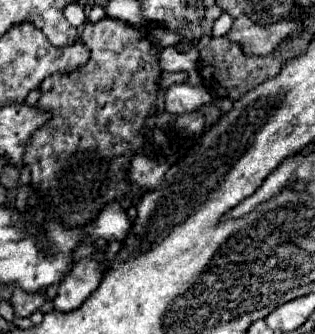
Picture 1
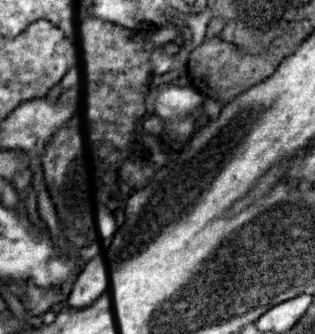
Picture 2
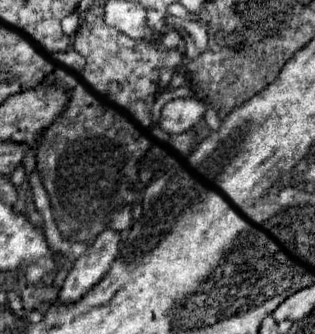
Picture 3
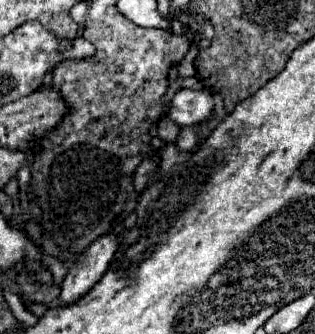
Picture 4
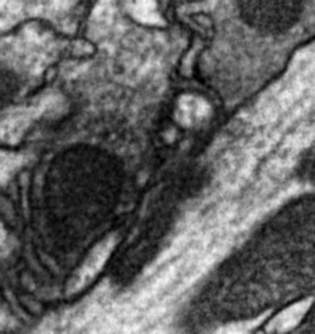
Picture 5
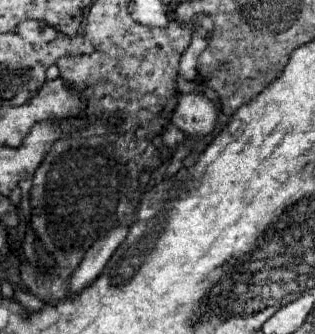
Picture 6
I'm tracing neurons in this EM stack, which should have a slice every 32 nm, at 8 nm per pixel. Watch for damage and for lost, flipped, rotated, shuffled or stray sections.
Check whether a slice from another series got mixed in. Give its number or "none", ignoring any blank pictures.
none

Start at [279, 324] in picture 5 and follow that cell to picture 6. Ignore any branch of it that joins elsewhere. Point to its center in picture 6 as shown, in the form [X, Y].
[287, 320]

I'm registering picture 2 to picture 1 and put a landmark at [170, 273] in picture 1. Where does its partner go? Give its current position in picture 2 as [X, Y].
[158, 274]

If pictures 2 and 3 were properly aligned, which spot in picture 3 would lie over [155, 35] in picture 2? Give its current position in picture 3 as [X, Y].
[158, 44]

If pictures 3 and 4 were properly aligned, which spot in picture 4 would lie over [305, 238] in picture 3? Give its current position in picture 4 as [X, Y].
[311, 230]

